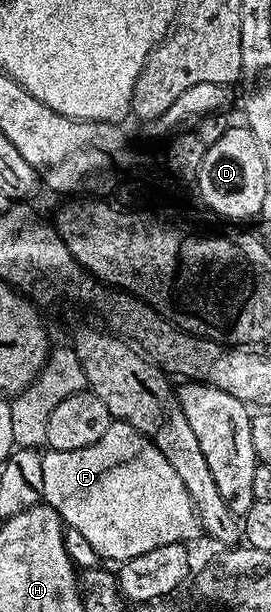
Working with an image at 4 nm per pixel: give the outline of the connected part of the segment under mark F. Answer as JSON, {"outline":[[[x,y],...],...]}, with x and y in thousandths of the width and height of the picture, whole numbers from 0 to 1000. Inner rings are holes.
{"outline":[[[421,688],[395,708],[380,708],[365,721],[351,721],[351,727],[258,737],[170,735],[151,752],[155,817],[218,838],[240,861],[292,864],[292,871],[321,877],[336,897],[351,897],[351,904],[365,904],[376,915],[421,913],[421,922],[443,923],[483,910],[513,910],[513,904],[557,904],[557,897],[587,897],[587,891],[683,887],[745,873],[727,838],[712,833],[712,820],[690,799],[675,799],[675,786],[661,786],[661,773],[631,766],[616,747],[587,740],[557,719],[509,708],[483,694]]]}

